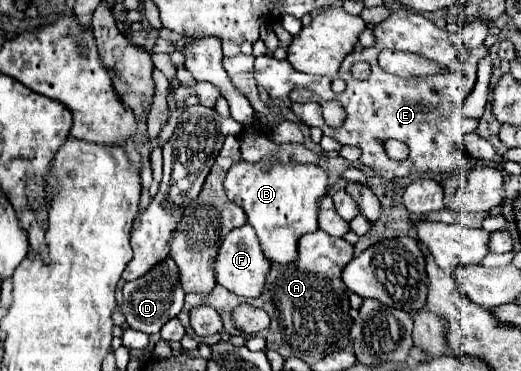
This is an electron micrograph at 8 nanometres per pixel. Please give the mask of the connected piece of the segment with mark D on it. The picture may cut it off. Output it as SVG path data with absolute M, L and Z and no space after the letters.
M166 258L164 262L156 264L148 274L144 274L138 280L124 284L124 304L122 314L126 316L126 322L132 330L144 332L148 336L160 332L160 328L170 320L176 318L178 312L184 306L184 292L178 282L178 268L172 258Z

